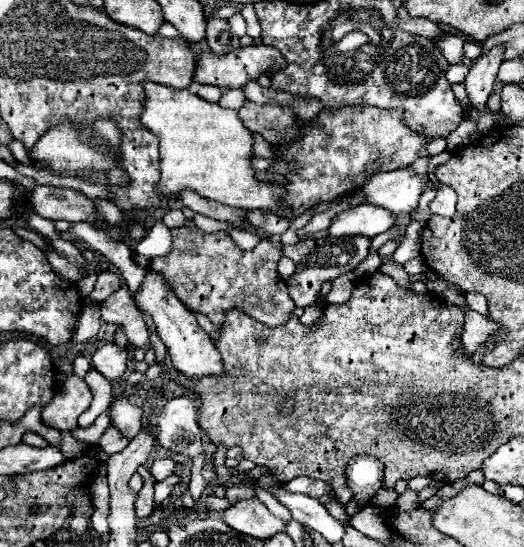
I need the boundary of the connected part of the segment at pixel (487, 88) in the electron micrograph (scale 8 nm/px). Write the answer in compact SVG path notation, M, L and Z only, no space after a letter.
M494 47L486 55L478 57L474 61L474 65L470 67L470 73L464 79L468 99L474 107L484 107L494 89L494 79L496 79L498 67L504 61L504 59L500 59L500 51L504 51L504 47Z

